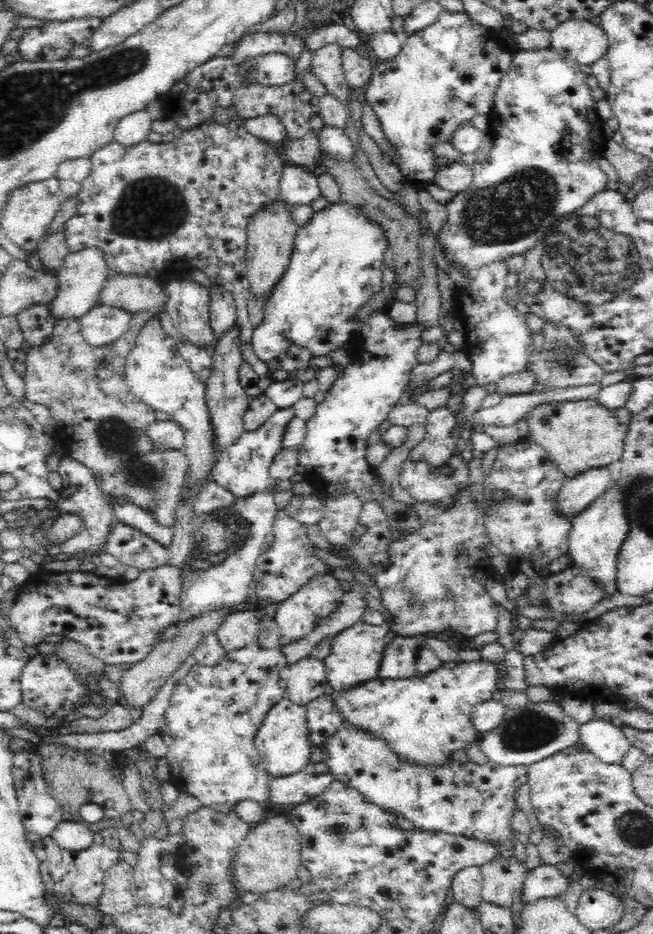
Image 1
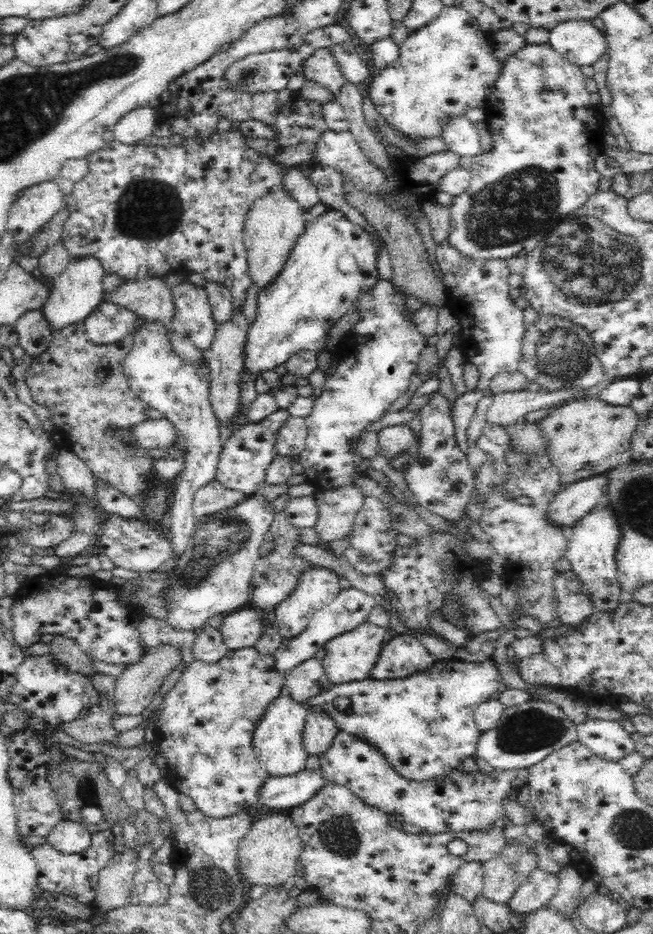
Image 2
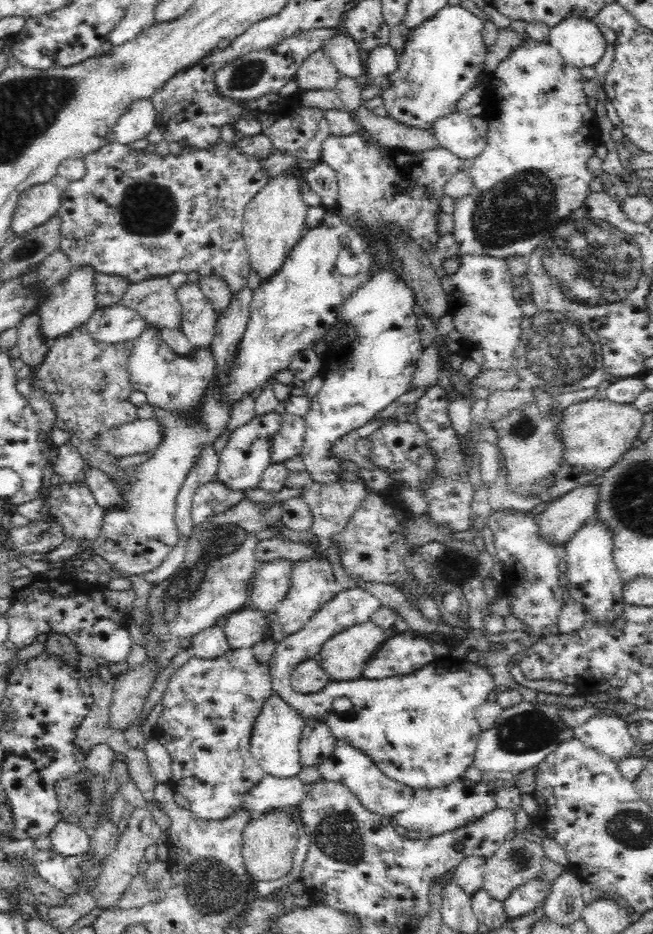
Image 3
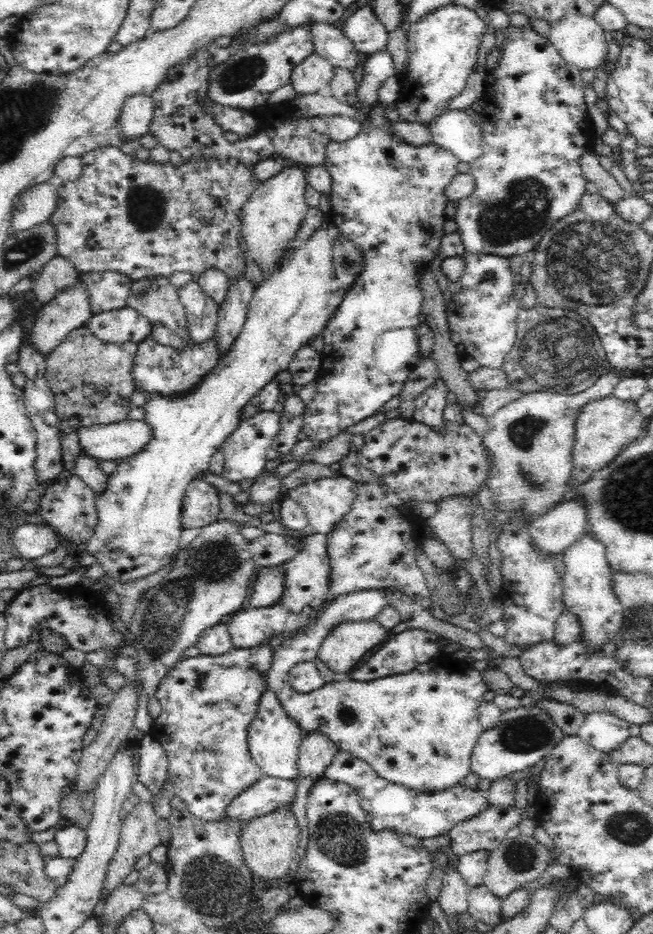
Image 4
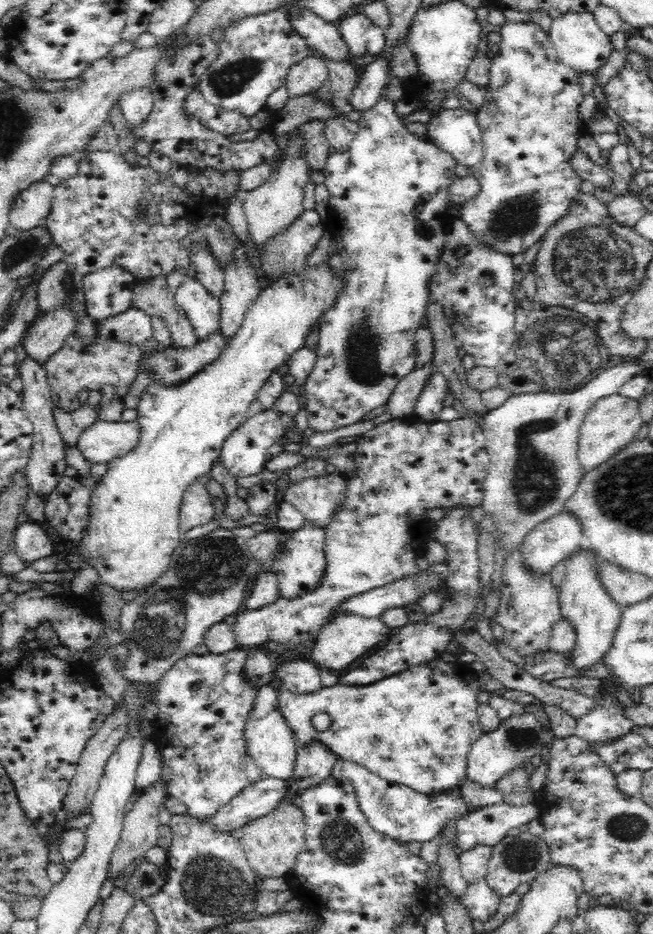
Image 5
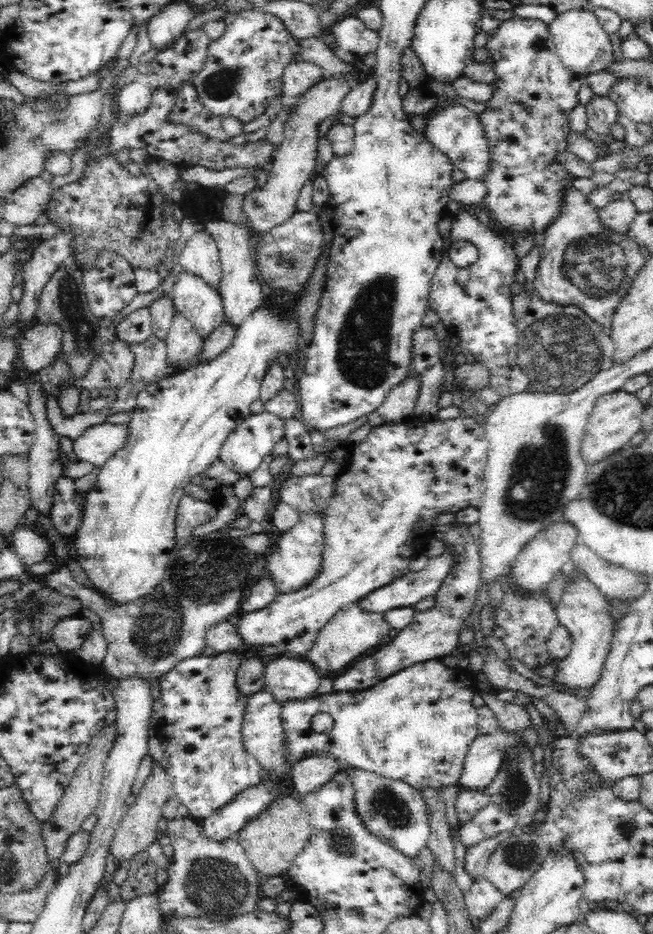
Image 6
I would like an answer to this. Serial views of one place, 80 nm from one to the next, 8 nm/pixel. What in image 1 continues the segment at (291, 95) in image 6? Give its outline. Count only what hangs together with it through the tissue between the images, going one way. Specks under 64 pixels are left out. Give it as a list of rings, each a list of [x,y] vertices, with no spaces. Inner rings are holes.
[[[329,44],[315,50],[310,71],[326,85],[328,93],[336,96],[342,103],[348,103],[352,88],[345,79],[341,52],[342,47],[338,44]]]

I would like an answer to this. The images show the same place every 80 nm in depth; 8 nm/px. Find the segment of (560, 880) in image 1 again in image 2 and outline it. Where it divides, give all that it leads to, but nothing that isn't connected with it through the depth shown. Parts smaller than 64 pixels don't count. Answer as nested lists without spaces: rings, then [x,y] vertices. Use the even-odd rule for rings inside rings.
[[[536,868],[526,879],[526,882],[523,882],[520,888],[514,892],[514,896],[510,898],[508,907],[510,907],[511,914],[517,912],[524,916],[541,906],[546,906],[550,902],[550,898],[556,894],[558,882],[557,874],[549,874]]]

